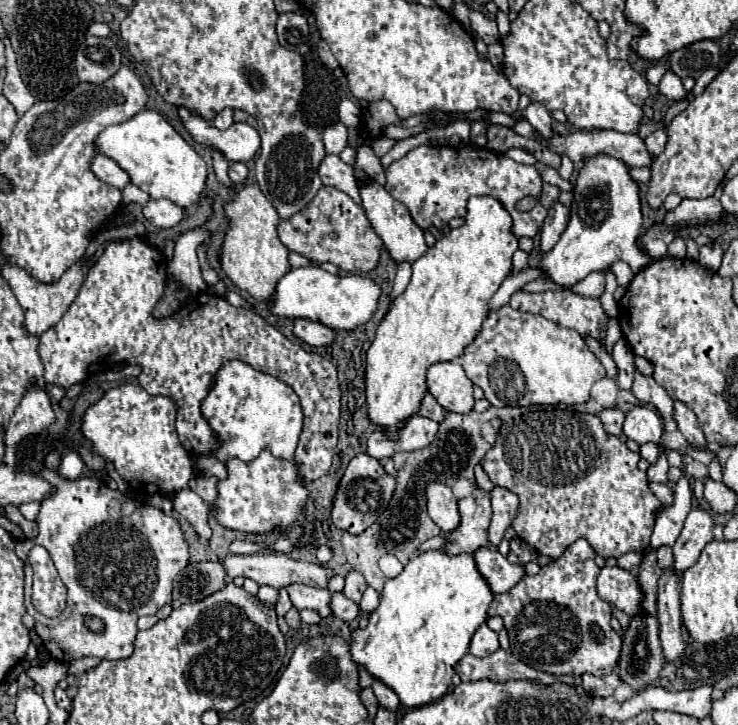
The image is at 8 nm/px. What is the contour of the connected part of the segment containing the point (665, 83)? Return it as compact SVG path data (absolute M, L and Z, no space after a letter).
M666 69L666 73L664 73L664 77L662 77L658 87L660 87L662 95L666 95L668 99L674 99L674 101L678 101L678 99L682 99L686 95L686 91L682 87L682 81L674 75L672 69Z

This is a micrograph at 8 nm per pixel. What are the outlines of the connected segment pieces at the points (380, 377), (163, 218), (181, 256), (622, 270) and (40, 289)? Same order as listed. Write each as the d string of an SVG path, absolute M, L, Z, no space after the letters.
M492 195L470 197L466 209L468 213L464 217L464 225L438 239L420 259L412 263L412 279L406 291L392 301L386 317L376 329L376 339L366 353L368 415L372 423L388 429L390 437L396 437L396 429L418 411L420 401L426 395L428 367L432 363L452 361L462 355L464 347L474 341L482 321L486 319L488 299L512 271L512 255L518 249L518 237L512 233L510 213Z
M150 199L142 207L142 213L154 227L160 227L160 229L174 227L184 217L184 209L178 207L176 203L172 203L170 199L158 199L158 201Z
M194 229L176 239L174 257L168 263L168 275L172 275L176 281L180 281L192 295L204 293L208 285L202 279L200 263L196 257L196 249L206 241L204 229Z
M622 261L614 263L610 269L614 271L614 275L616 275L616 279L618 279L618 285L621 287L627 288L634 278L634 274L629 265L627 263L622 263Z
M92 257L90 259L80 259L76 265L72 265L62 277L60 281L52 283L52 285L46 285L46 283L40 283L36 279L32 279L24 269L16 267L16 265L6 265L2 263L2 275L4 279L10 283L12 291L16 293L22 309L24 309L24 329L28 335L34 335L34 337L40 337L44 331L48 331L50 327L54 327L62 315L68 311L70 303L74 301L74 297L78 295L84 279L86 279L86 273L90 271L92 267Z

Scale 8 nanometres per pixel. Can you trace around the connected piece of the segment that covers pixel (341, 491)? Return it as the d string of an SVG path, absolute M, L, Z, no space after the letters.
M358 453L350 463L348 469L344 471L344 477L340 479L334 509L332 509L332 521L338 529L350 533L350 535L360 535L364 529L368 529L388 507L392 493L396 487L396 477L388 475L378 459L370 457L368 453Z

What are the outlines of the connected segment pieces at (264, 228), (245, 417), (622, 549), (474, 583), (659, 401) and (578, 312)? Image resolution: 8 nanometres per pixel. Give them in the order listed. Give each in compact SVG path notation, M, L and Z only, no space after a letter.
M246 183L234 193L228 203L224 203L224 215L228 219L220 251L220 265L224 273L236 287L248 291L254 299L270 301L278 279L286 271L290 271L288 249L280 243L276 235L276 223L280 219L276 209L264 197L256 183Z
M238 359L228 361L216 371L208 397L202 401L202 417L218 441L218 447L214 447L210 455L222 463L230 459L250 463L262 449L270 449L276 459L294 461L298 437L304 427L304 413L294 389L278 377L256 371Z
M510 407L506 411L512 417L502 423L496 443L482 459L482 469L494 485L506 487L518 495L520 505L512 521L516 535L540 555L552 559L562 557L562 553L578 539L586 539L602 559L618 559L628 551L642 553L648 547L656 513L662 509L662 503L650 491L646 473L638 469L640 455L630 451L620 437L608 435L602 421L592 413L580 413L568 407L538 413L530 411L530 407Z
M424 551L412 557L404 571L384 585L378 609L368 617L366 629L352 633L352 659L368 669L368 673L386 683L404 707L422 707L446 695L456 663L468 653L474 631L488 619L488 607L494 593L488 581L480 575L474 555L448 555L446 551Z
M638 369L634 373L634 385L632 385L632 393L636 395L636 399L644 401L644 403L652 403L660 413L664 413L664 431L676 431L676 423L672 419L672 397L654 381L654 377L646 377L642 375Z
M556 289L556 291L542 291L542 293L524 293L516 291L510 299L510 307L516 311L528 311L528 313L538 313L562 327L578 331L584 339L594 337L600 345L606 341L606 327L608 327L608 315L596 297L582 297L570 289Z

